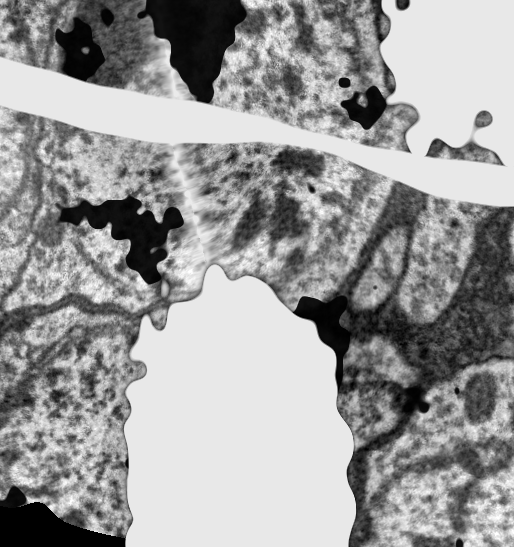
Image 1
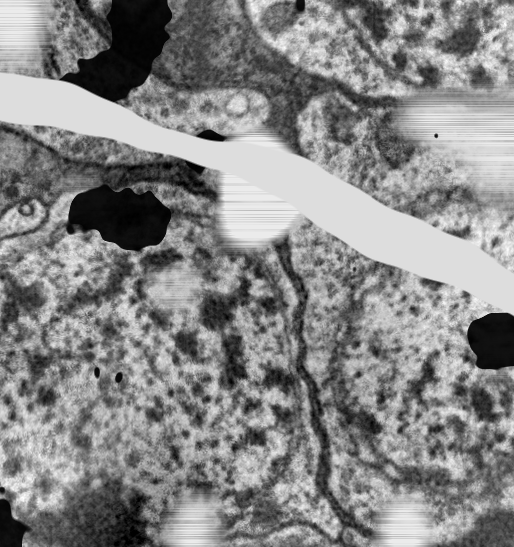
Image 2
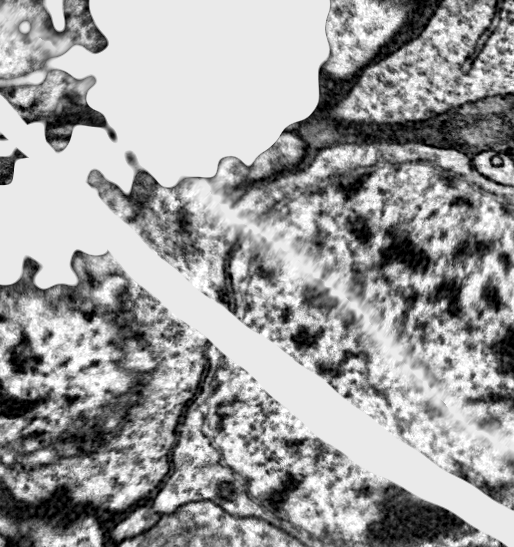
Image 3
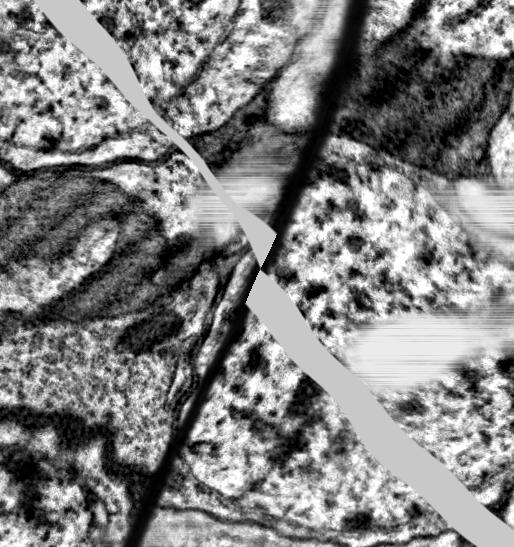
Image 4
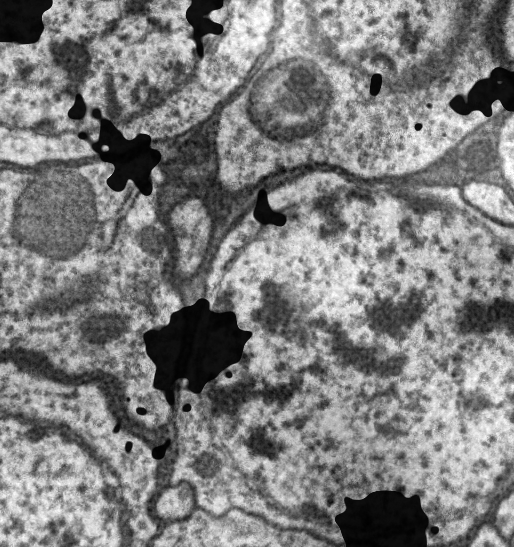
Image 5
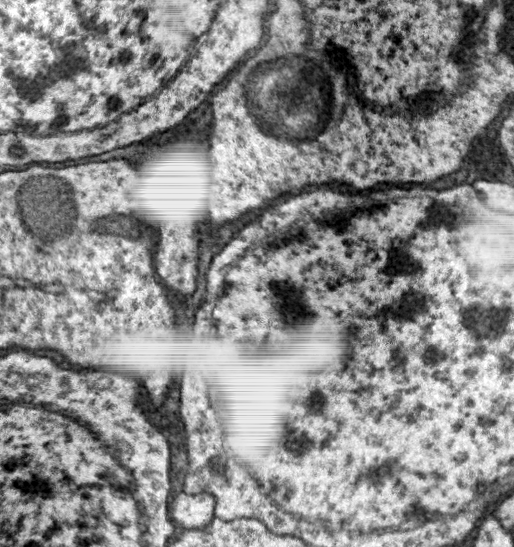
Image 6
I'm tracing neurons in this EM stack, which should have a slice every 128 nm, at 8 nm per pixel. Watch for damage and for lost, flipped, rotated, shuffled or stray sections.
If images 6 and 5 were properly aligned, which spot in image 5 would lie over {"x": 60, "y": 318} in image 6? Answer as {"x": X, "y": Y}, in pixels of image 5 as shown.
{"x": 60, "y": 314}

